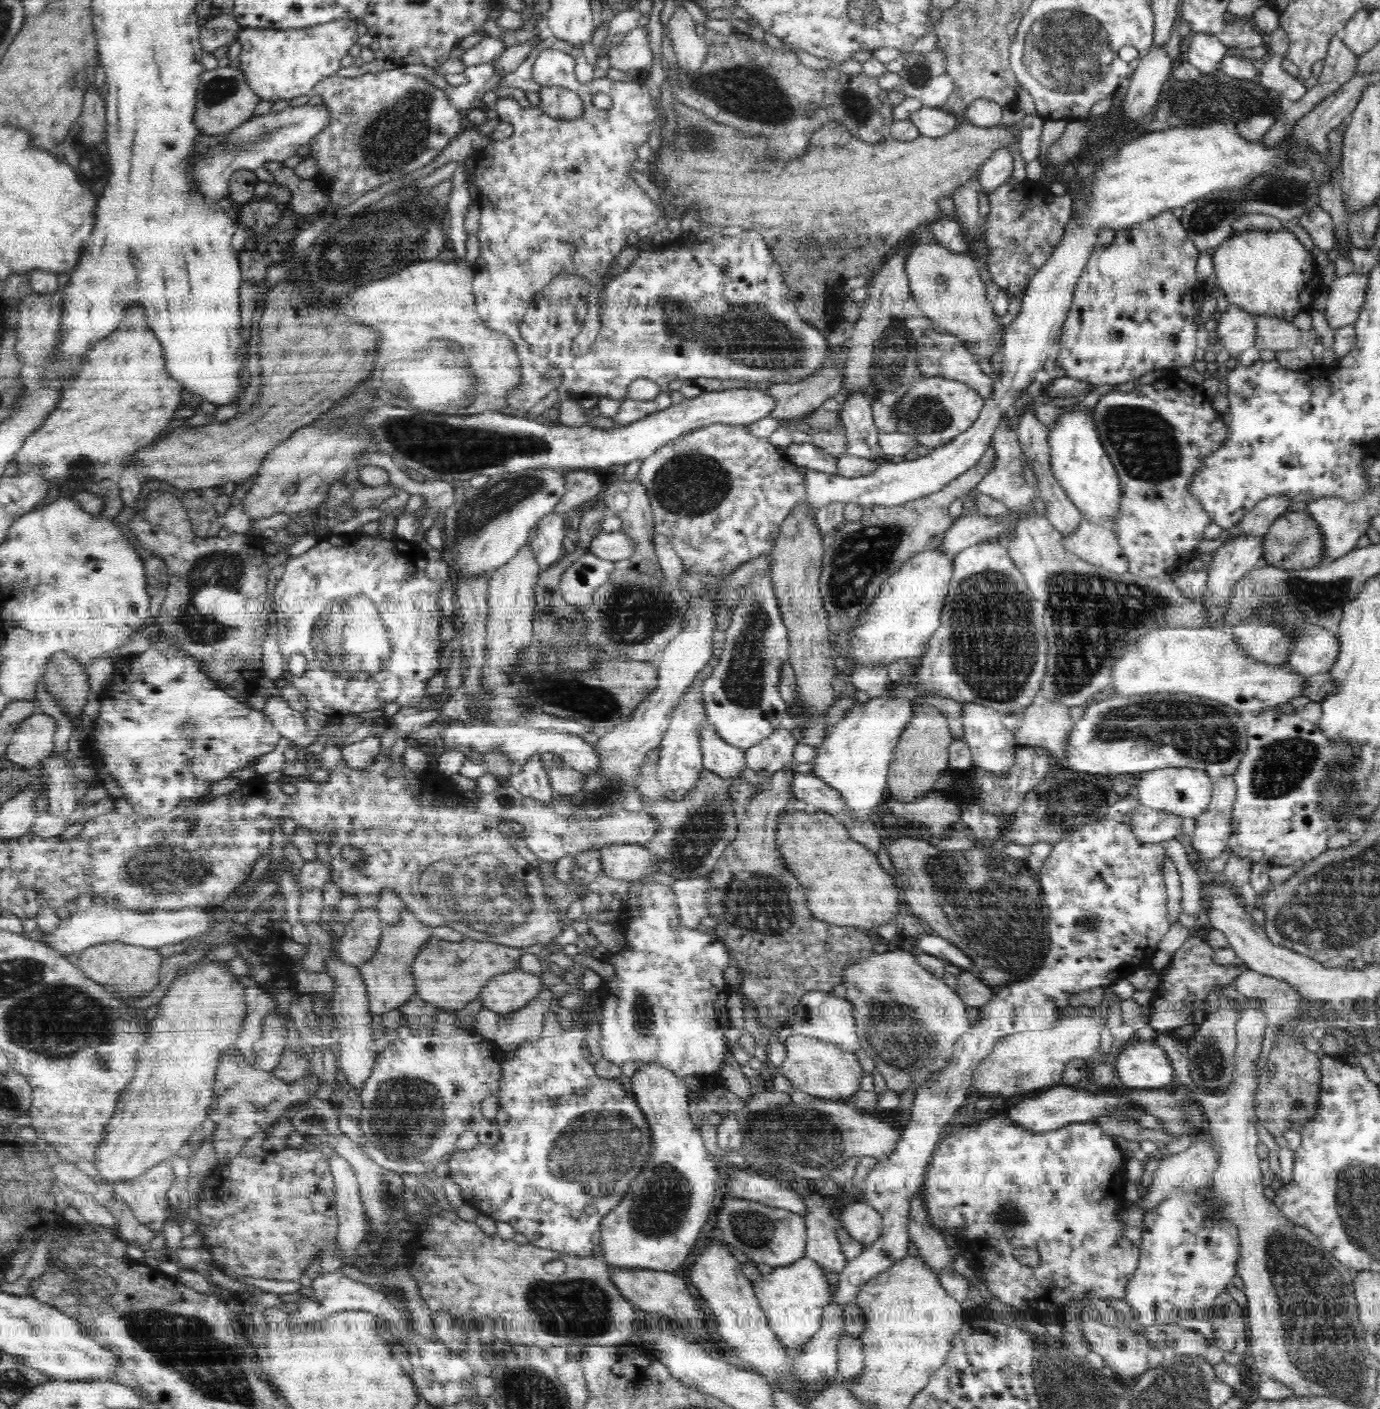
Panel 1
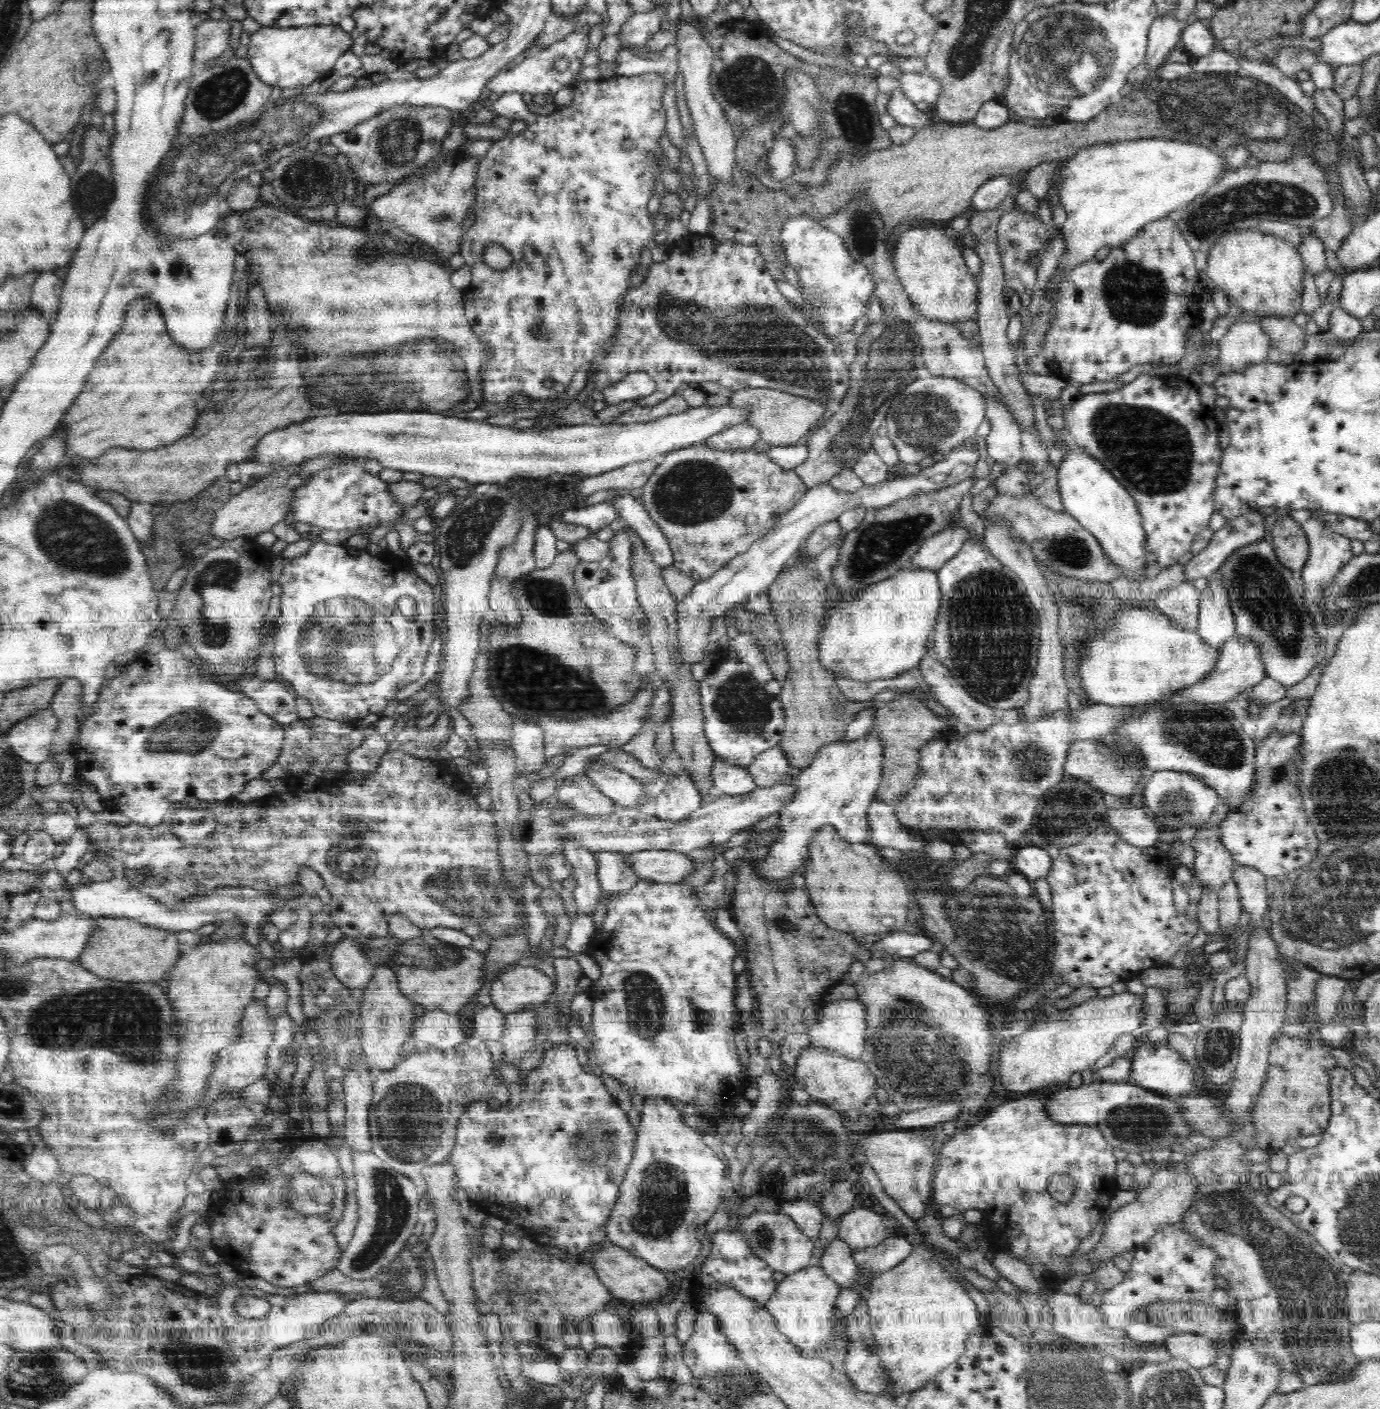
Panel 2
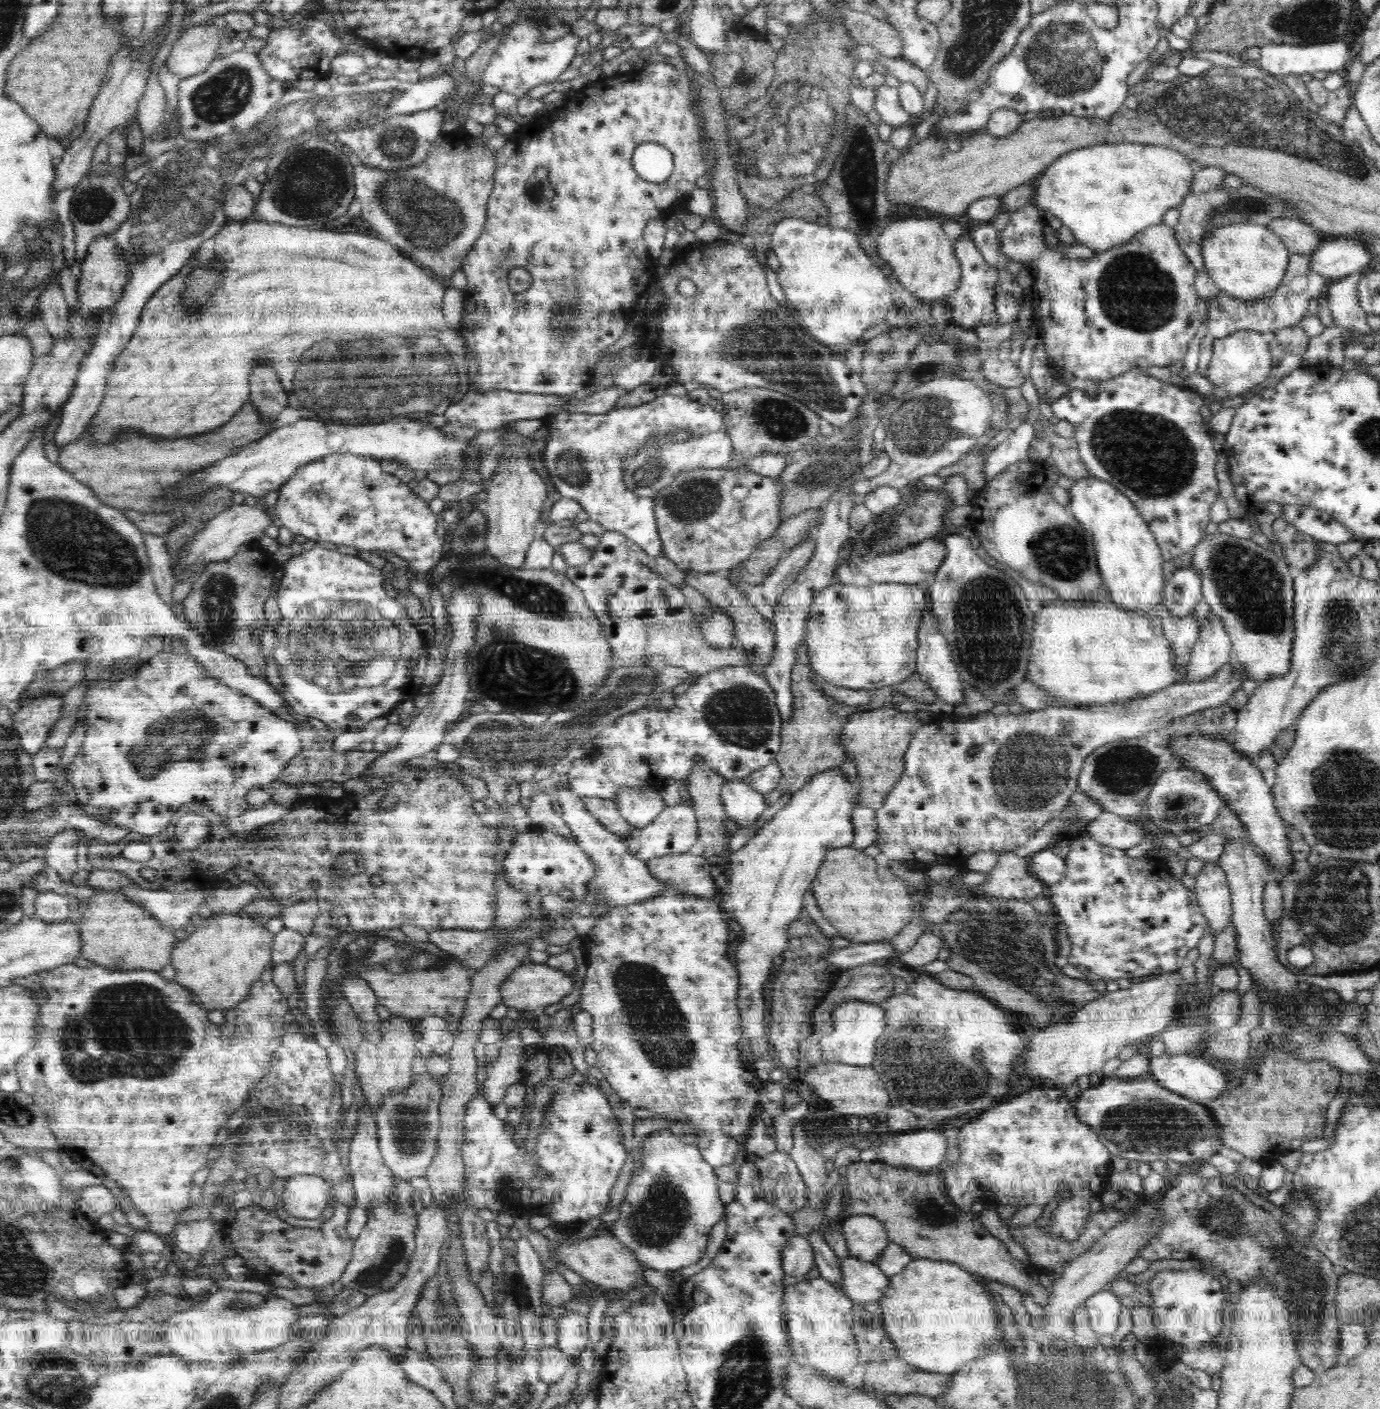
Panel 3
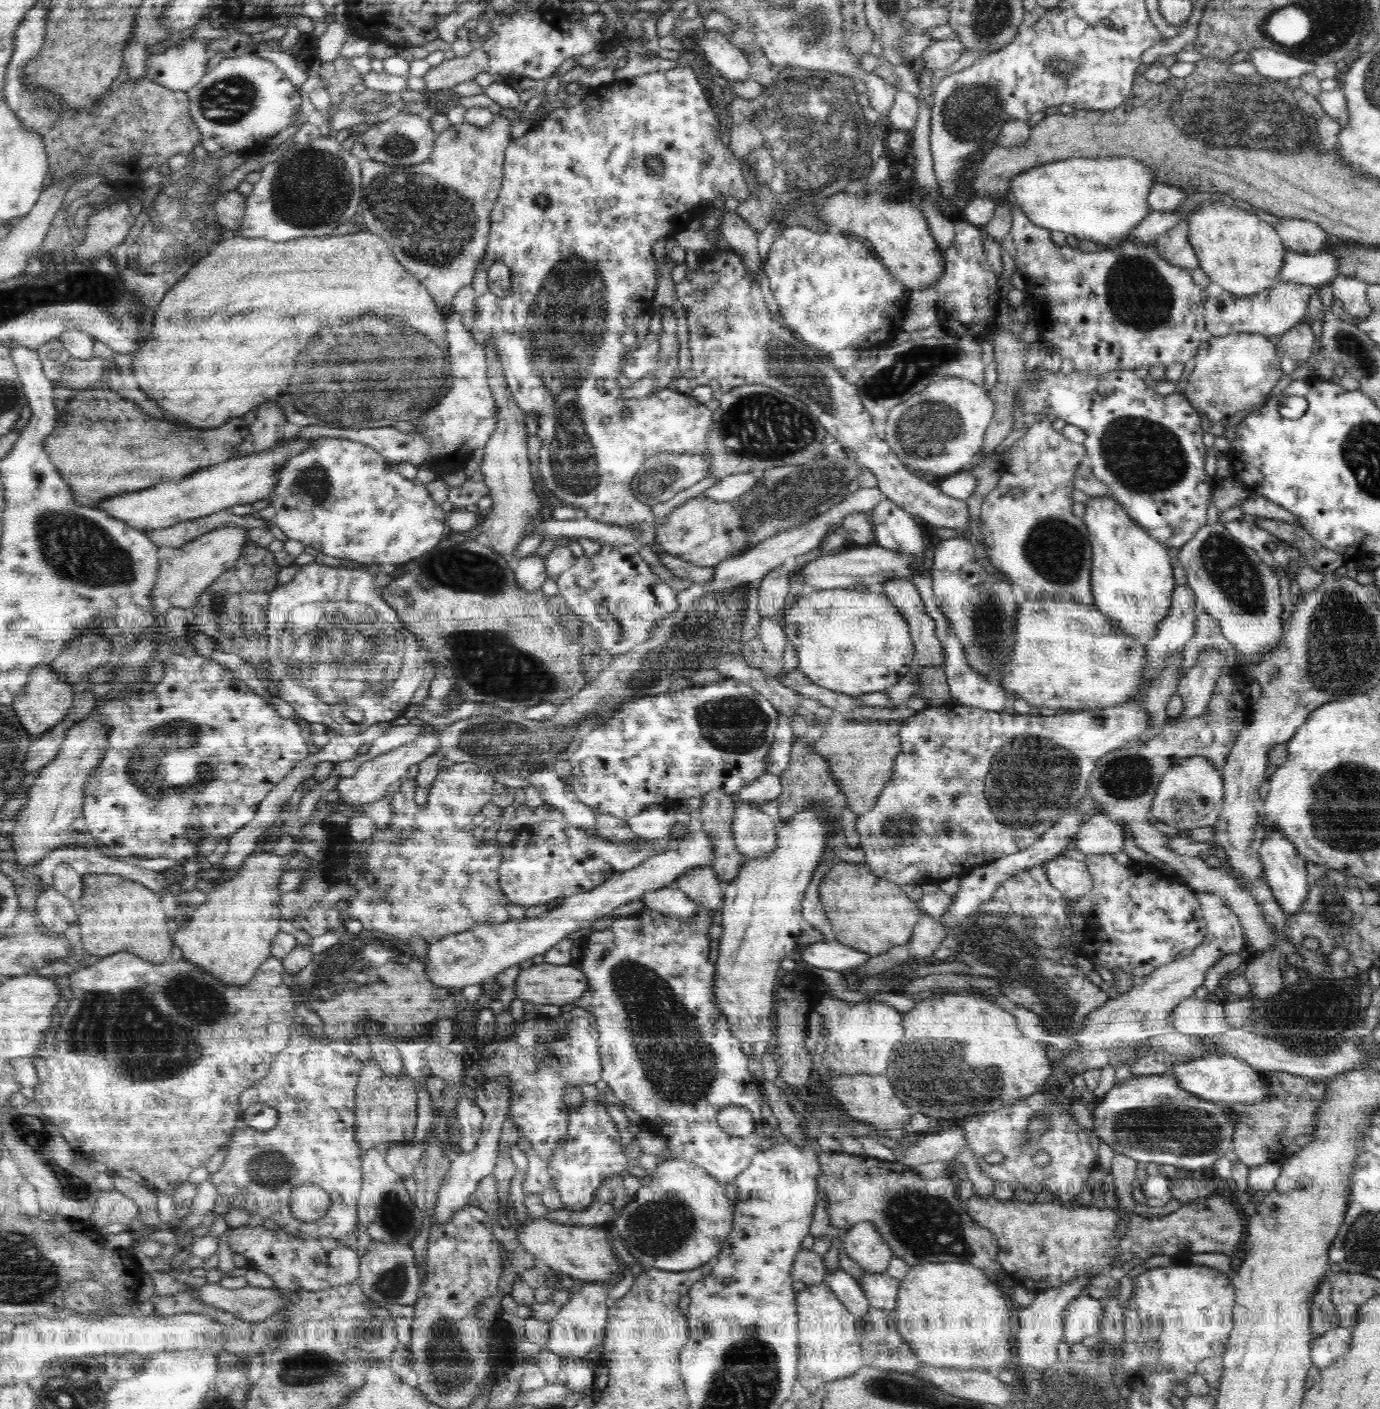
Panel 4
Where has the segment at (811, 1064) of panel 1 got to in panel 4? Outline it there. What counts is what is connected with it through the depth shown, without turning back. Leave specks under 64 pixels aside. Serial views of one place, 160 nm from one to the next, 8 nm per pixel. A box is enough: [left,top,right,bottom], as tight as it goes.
[827,1074,912,1130]

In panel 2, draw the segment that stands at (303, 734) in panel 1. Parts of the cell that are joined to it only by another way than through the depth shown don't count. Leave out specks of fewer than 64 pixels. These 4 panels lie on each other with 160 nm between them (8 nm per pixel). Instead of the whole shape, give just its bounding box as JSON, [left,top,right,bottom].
[230,677,300,730]

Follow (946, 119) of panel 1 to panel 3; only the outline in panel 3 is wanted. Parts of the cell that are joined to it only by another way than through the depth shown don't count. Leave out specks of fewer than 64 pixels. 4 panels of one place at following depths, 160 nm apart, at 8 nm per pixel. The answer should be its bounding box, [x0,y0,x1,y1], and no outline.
[873,85,912,128]

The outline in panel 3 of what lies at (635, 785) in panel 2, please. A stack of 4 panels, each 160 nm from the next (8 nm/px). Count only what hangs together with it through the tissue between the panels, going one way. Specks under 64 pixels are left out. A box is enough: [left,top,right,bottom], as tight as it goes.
[614,788,666,828]

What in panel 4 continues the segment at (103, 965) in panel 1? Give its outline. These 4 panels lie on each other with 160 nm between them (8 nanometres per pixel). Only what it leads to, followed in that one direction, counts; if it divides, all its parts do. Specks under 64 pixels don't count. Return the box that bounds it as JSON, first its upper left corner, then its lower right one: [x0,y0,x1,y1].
[74,873,174,964]

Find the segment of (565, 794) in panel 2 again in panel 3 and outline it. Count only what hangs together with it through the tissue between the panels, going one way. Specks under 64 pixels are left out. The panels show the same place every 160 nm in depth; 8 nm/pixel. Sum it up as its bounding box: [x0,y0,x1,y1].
[580,796,633,838]

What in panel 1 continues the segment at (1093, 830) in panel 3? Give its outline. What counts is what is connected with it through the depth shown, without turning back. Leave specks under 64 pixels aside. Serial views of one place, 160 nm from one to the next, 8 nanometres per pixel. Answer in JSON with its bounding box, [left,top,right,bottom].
[1129,805,1182,845]

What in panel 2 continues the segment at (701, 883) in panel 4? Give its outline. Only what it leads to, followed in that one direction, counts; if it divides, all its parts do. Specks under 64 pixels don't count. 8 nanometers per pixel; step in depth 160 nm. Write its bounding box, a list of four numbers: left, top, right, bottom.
[622,850,695,883]

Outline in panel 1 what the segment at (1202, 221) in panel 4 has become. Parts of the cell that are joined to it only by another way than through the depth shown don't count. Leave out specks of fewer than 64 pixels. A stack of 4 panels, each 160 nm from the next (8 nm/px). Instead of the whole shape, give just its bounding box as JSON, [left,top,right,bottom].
[1211,226,1324,320]

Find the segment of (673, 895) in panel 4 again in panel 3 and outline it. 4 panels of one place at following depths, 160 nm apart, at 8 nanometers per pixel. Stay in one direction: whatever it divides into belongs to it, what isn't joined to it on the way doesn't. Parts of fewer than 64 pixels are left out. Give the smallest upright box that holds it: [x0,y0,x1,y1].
[553,783,666,906]

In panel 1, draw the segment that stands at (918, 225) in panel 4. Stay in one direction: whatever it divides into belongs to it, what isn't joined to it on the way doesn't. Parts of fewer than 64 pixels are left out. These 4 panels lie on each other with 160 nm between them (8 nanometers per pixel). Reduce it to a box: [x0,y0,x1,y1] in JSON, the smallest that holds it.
[905,236,1004,359]

